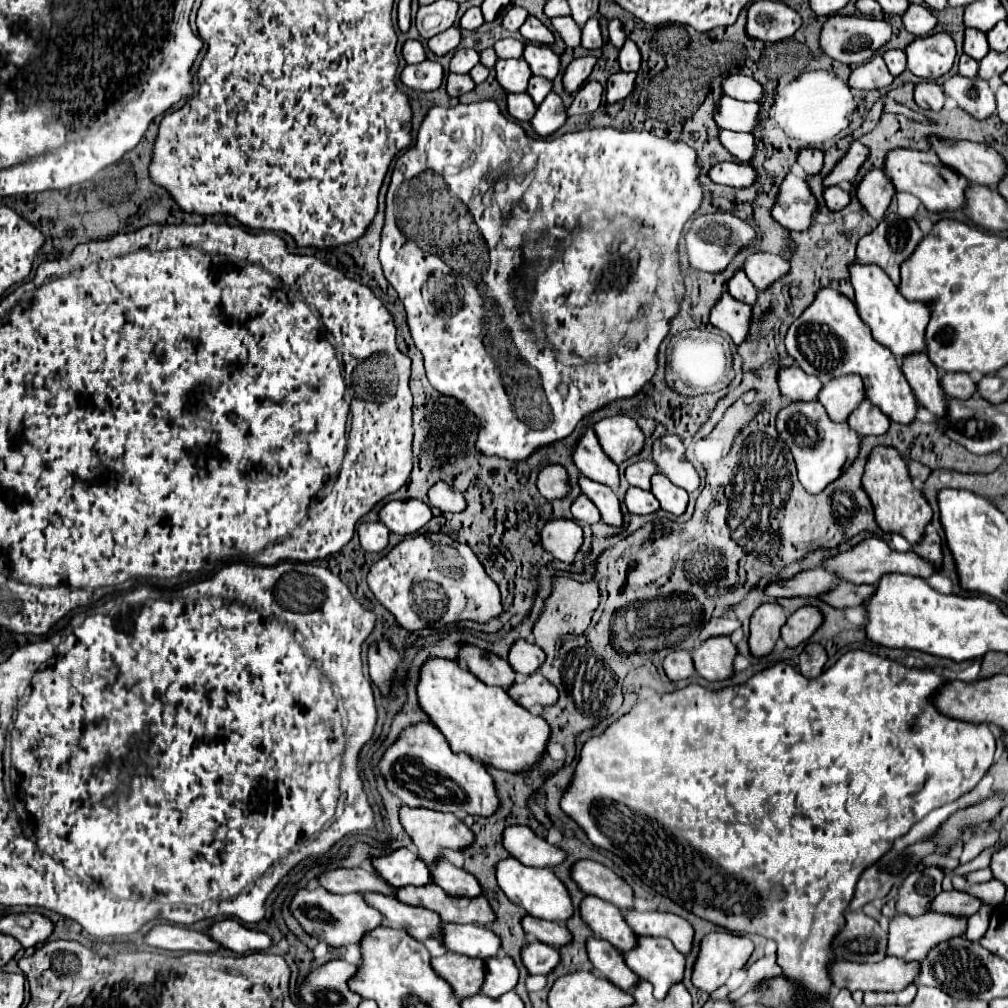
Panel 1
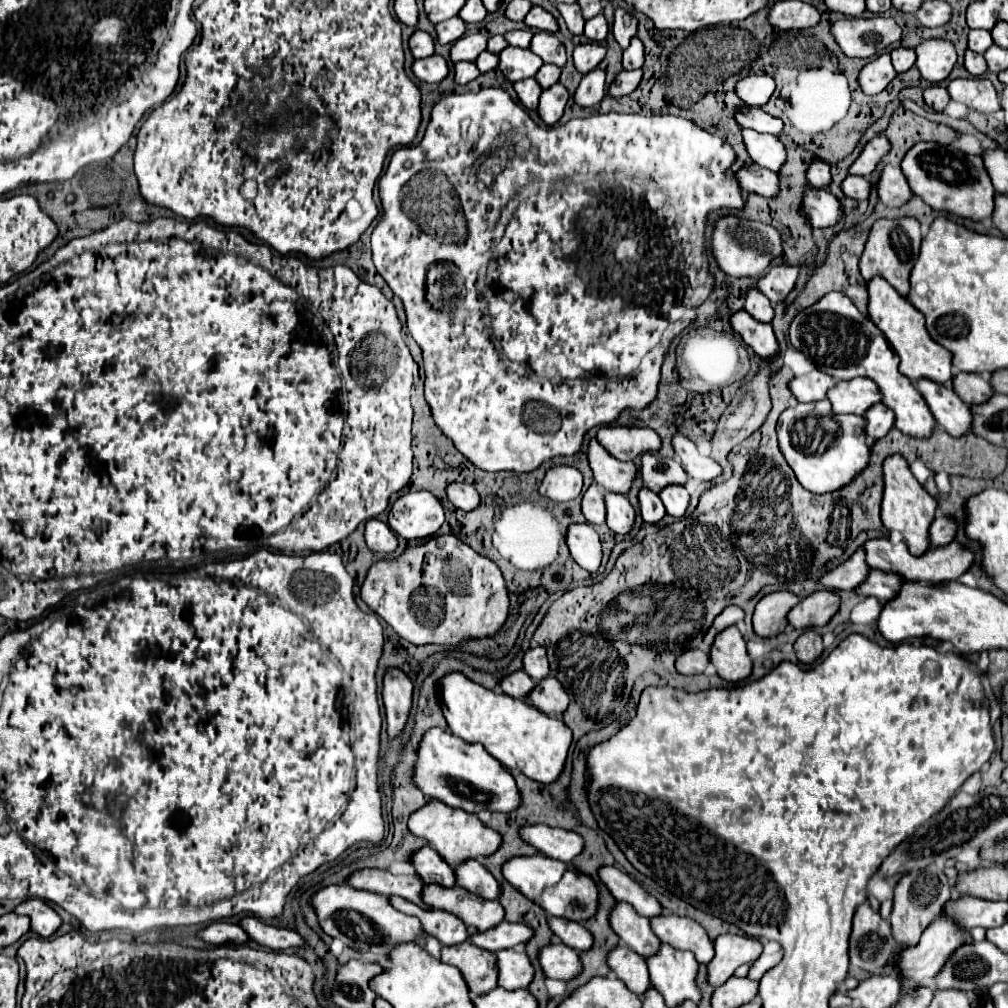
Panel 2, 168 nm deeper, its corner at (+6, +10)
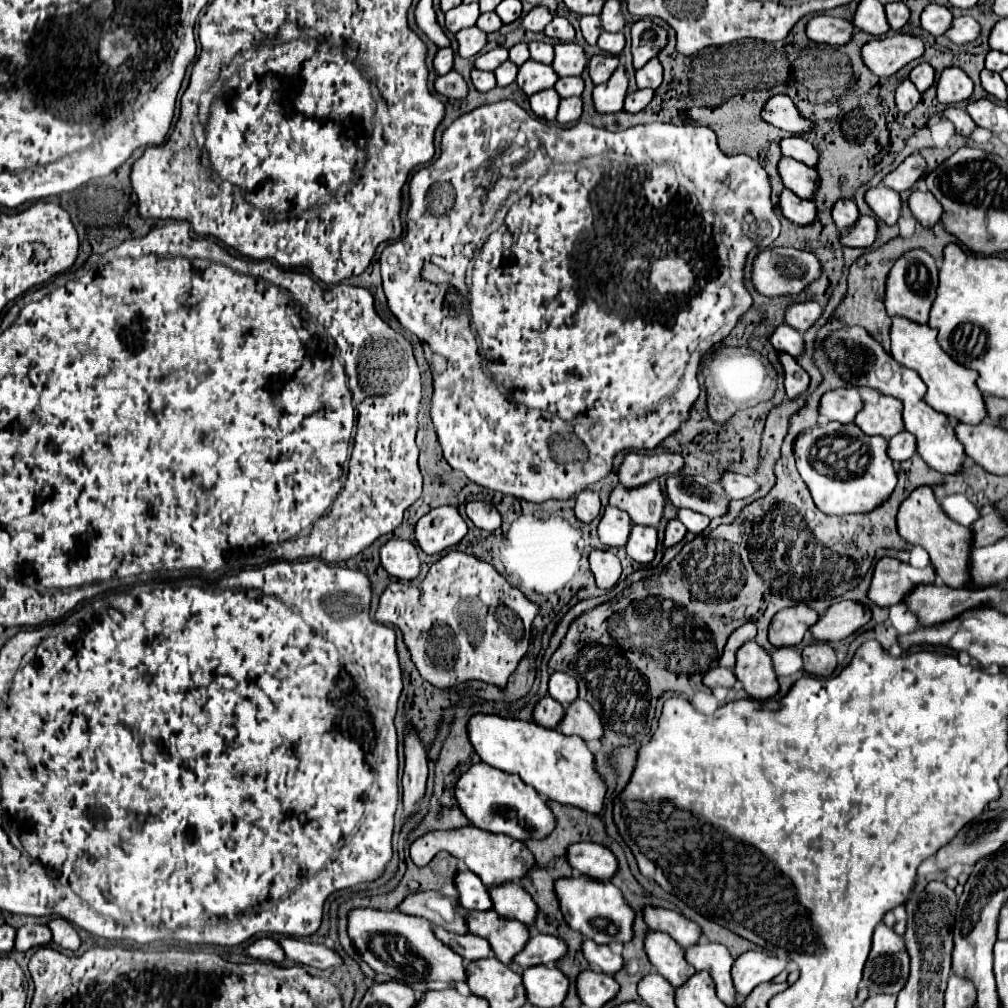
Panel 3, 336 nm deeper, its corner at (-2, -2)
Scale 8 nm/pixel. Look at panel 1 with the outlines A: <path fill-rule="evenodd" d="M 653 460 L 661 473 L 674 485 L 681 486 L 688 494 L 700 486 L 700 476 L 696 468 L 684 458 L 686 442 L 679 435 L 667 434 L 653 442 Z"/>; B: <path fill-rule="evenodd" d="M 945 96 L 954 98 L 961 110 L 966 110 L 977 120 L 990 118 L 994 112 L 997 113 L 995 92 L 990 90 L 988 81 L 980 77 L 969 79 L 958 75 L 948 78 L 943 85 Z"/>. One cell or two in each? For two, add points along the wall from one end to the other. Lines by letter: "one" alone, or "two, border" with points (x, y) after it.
A: one
B: one

